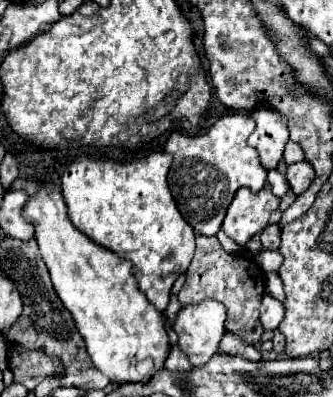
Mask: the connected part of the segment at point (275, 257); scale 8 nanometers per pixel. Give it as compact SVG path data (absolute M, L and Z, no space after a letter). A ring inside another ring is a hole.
M260 251L256 257L256 263L268 273L268 271L278 271L282 265L282 255L280 251Z

